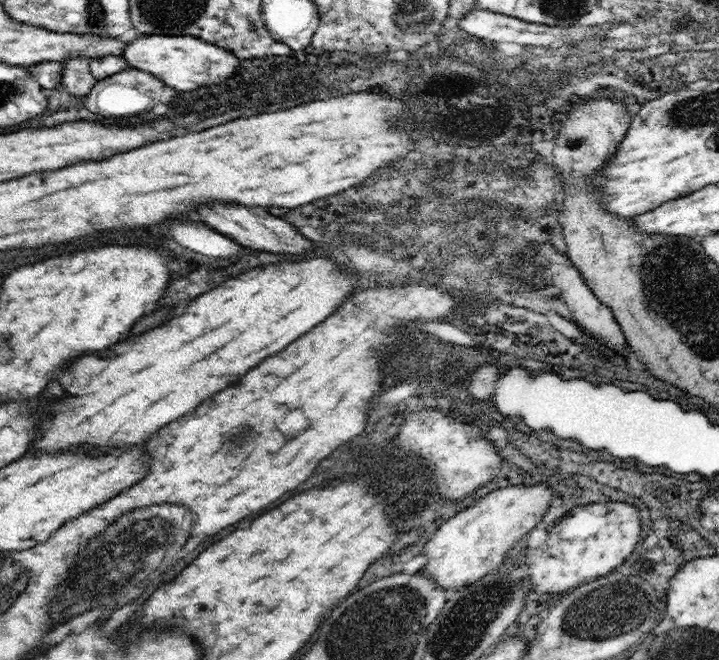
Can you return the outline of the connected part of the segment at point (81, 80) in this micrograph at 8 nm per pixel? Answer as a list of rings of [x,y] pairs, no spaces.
[[[82,56],[65,58],[61,62],[63,64],[61,84],[64,86],[64,90],[78,98],[82,98],[90,92],[97,81],[92,76],[89,67],[90,61],[86,56]]]

